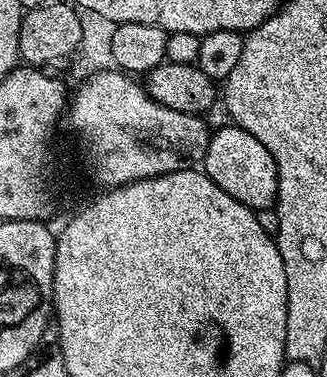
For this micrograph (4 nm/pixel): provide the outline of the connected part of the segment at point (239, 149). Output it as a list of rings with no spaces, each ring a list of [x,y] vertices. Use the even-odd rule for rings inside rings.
[[[235,126],[220,128],[208,138],[208,149],[204,155],[202,171],[214,183],[222,186],[230,198],[238,198],[247,208],[259,210],[273,207],[278,194],[278,170],[274,166],[274,158],[254,134],[246,134],[246,130]]]

